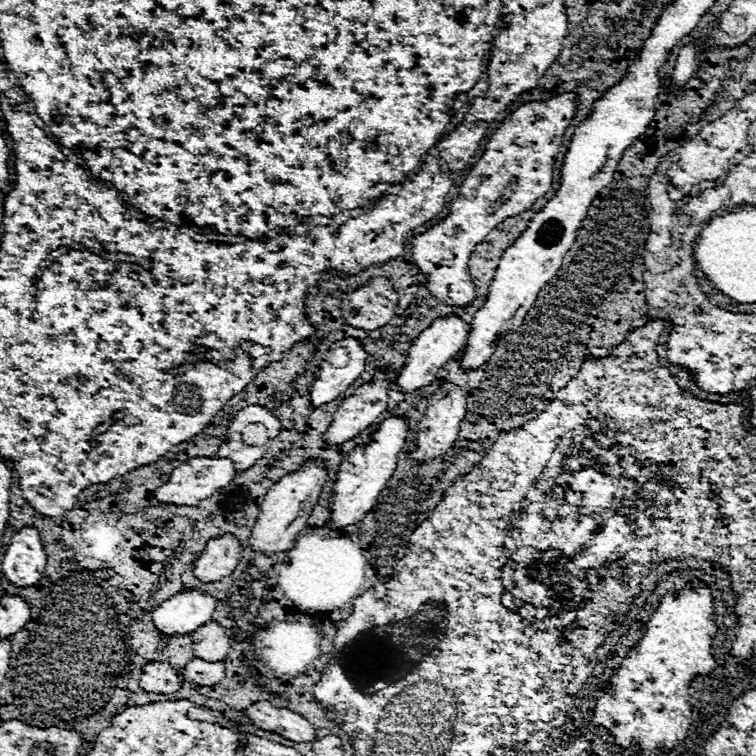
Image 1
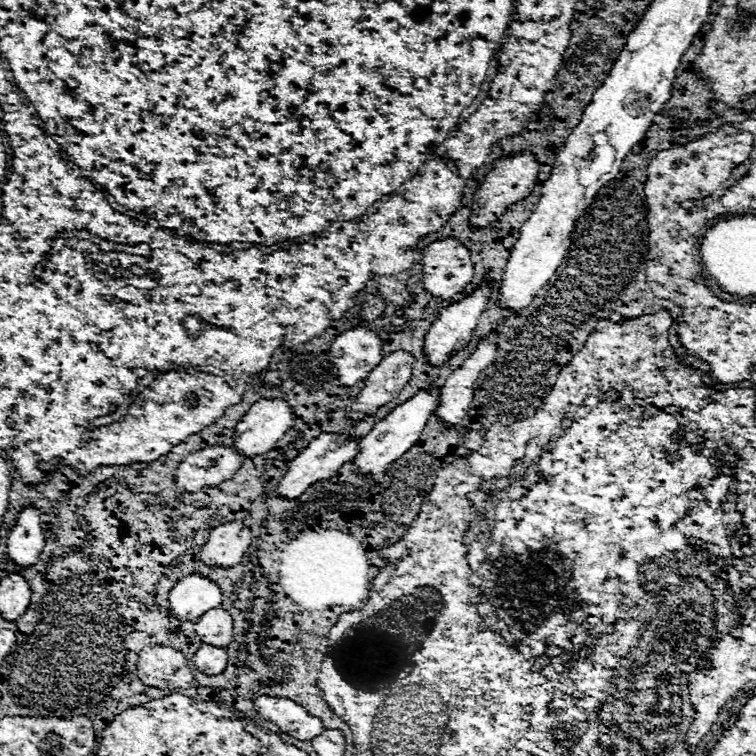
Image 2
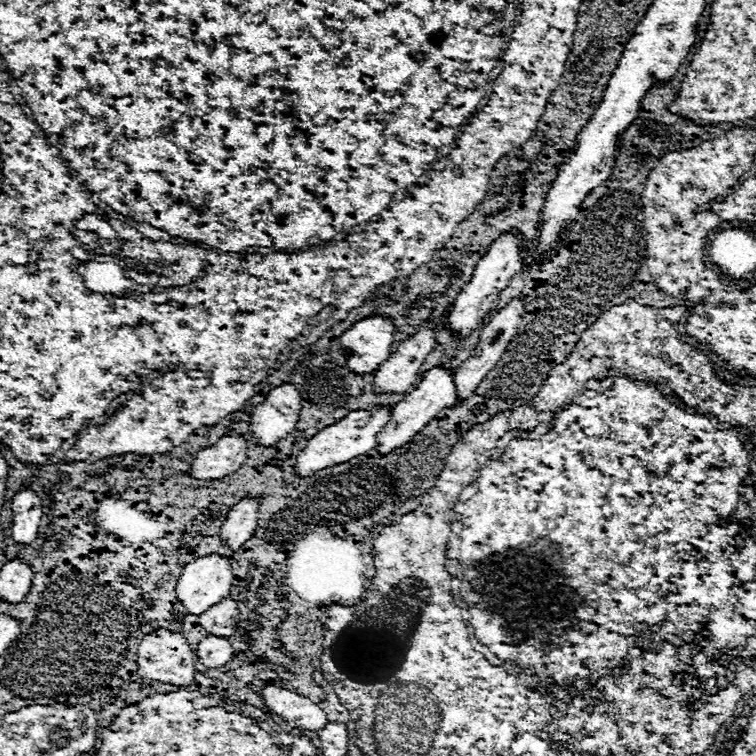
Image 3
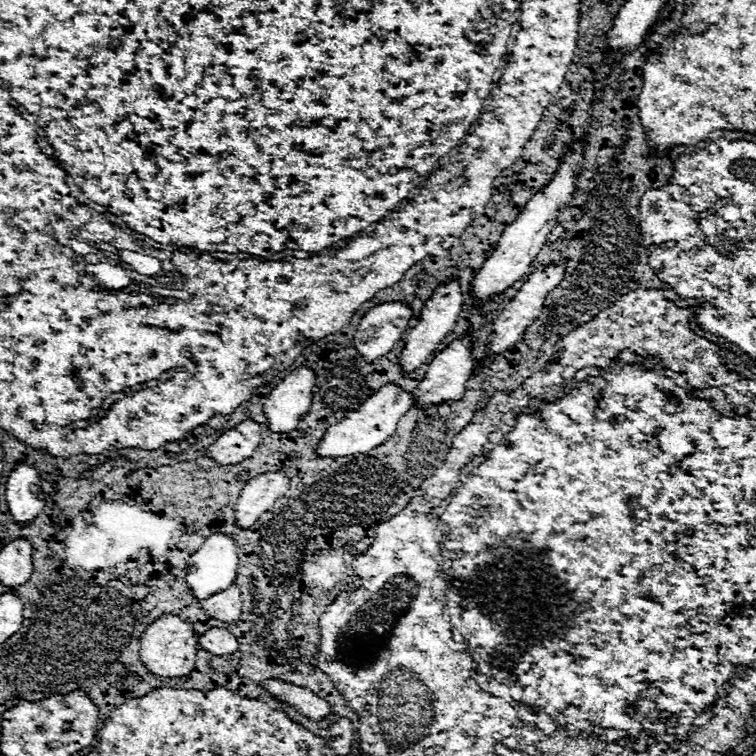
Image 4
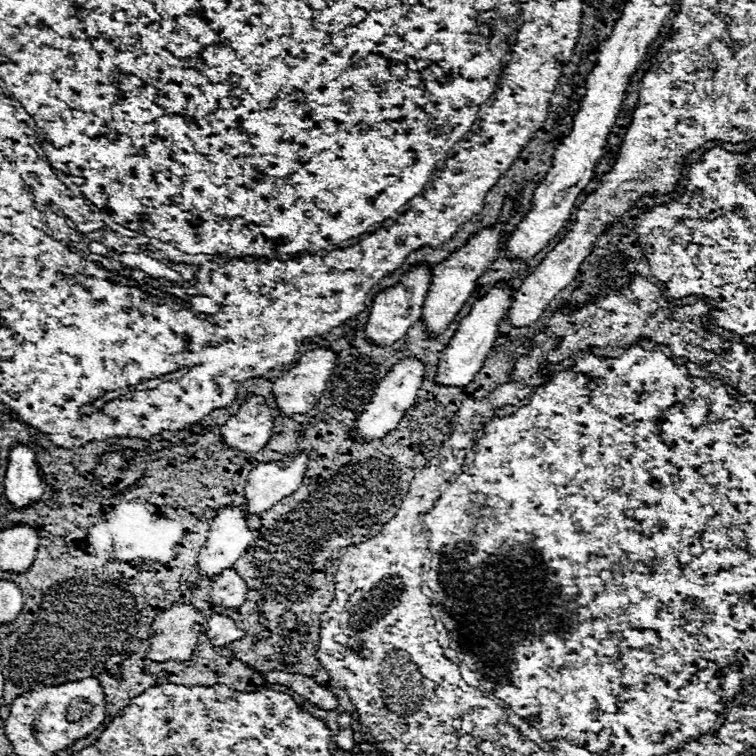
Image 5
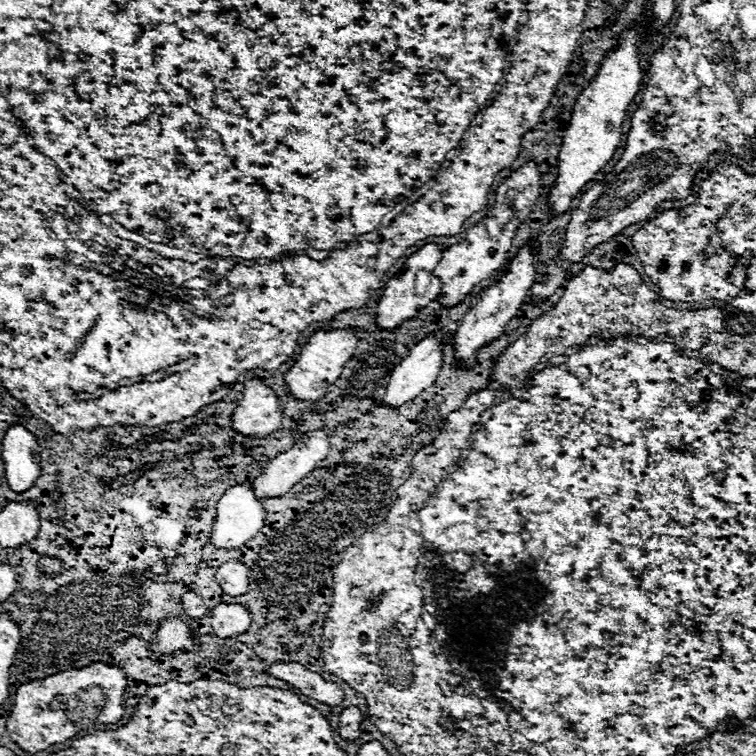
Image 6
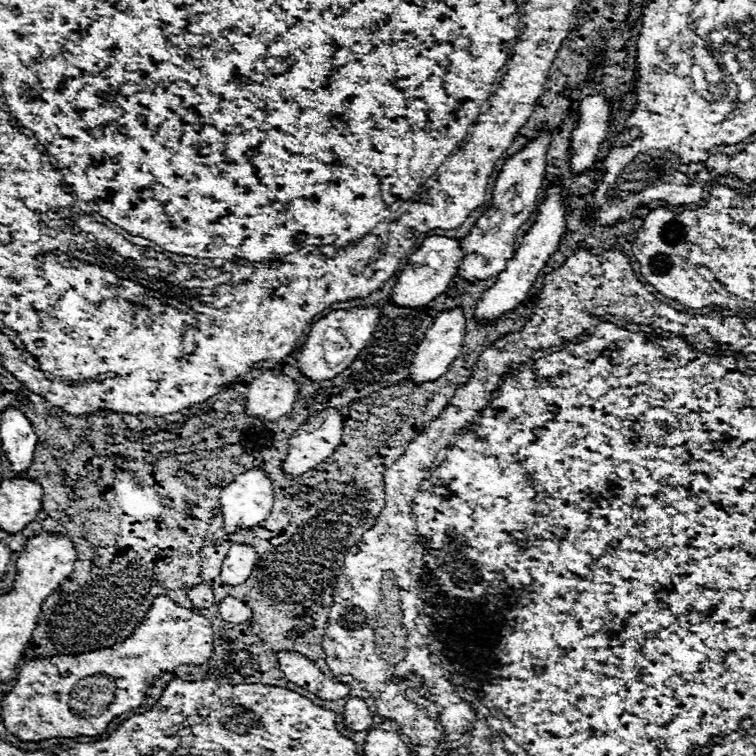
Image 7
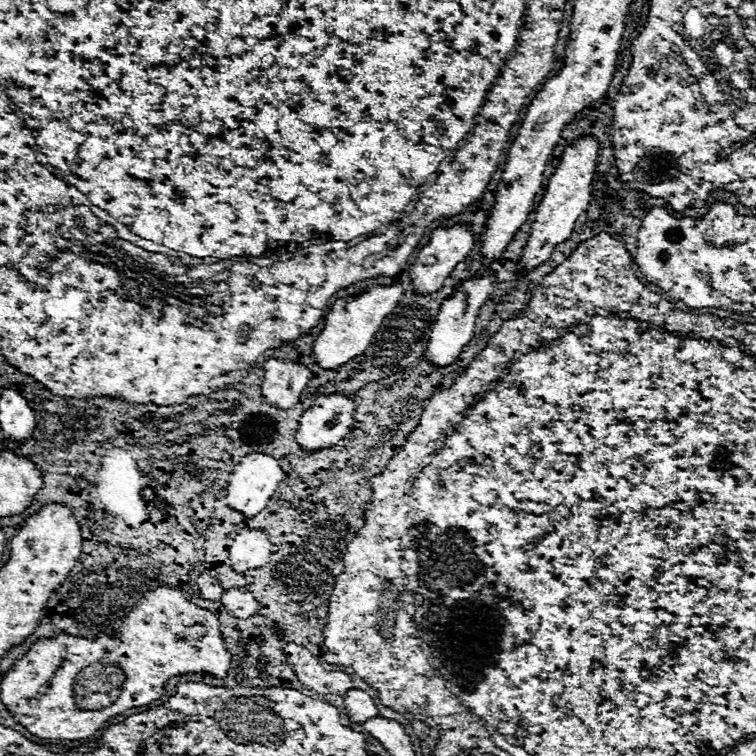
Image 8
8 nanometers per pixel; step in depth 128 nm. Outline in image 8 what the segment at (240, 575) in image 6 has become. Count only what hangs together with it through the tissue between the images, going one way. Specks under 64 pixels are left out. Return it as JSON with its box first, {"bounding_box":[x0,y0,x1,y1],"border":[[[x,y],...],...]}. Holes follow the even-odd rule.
{"bounding_box":[230,530,272,572],"border":[[[244,530],[234,536],[230,546],[230,566],[236,572],[246,572],[270,562],[272,542],[264,530]]]}

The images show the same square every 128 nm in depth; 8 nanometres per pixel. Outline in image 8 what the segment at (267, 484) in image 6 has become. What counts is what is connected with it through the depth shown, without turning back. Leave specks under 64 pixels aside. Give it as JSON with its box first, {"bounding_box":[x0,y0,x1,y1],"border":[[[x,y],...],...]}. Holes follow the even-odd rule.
{"bounding_box":[296,394,356,450],"border":[[[332,394],[332,396],[318,396],[316,402],[300,416],[300,428],[296,432],[298,444],[306,450],[318,450],[318,448],[328,448],[338,444],[352,428],[354,422],[354,412],[356,404],[352,398],[346,398],[344,394]]]}

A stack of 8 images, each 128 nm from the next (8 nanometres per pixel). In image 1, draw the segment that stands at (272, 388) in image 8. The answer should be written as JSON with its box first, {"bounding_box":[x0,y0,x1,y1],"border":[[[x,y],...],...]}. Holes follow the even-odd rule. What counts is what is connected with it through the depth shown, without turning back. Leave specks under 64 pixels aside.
{"bounding_box":[154,456,236,506],"border":[[[202,456],[202,458],[190,458],[188,462],[182,462],[178,468],[172,470],[170,478],[166,484],[162,484],[156,492],[154,498],[166,504],[178,504],[178,506],[196,506],[198,500],[208,498],[210,494],[214,494],[218,488],[224,488],[226,484],[230,484],[230,480],[234,480],[236,470],[234,470],[234,462],[230,458],[218,458],[218,456]]]}

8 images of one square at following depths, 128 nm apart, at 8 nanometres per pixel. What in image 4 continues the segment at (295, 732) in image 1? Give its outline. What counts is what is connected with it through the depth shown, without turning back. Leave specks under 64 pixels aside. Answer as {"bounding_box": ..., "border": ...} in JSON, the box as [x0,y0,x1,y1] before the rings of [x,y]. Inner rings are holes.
{"bounding_box":[262,678,330,722],"border":[[[268,678],[268,680],[262,682],[262,686],[270,694],[280,698],[282,702],[288,702],[290,706],[294,706],[296,712],[308,716],[310,720],[318,722],[318,720],[324,720],[330,714],[330,704],[308,688],[288,684],[288,682],[278,680],[278,678]]]}

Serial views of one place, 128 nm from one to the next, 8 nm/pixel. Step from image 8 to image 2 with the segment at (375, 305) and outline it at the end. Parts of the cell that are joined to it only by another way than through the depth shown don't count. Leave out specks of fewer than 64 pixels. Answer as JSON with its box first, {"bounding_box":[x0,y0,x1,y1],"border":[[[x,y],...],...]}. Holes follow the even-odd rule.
{"bounding_box":[234,398,294,456],"border":[[[260,398],[250,406],[250,410],[244,414],[244,418],[236,424],[236,438],[234,438],[234,448],[244,454],[244,456],[256,456],[264,454],[274,448],[274,442],[278,442],[290,428],[294,426],[294,416],[292,408],[280,400],[280,398]]]}

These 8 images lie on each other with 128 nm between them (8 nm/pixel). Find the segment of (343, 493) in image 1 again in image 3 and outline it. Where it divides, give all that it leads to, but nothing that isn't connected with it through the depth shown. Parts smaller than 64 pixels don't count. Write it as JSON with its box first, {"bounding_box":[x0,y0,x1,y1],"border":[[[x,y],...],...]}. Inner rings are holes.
{"bounding_box":[378,366,458,454],"border":[[[436,366],[428,372],[424,372],[424,378],[420,380],[420,384],[410,394],[406,394],[406,398],[402,402],[398,402],[394,406],[394,418],[378,434],[378,452],[386,454],[386,452],[392,452],[392,450],[400,448],[402,444],[410,442],[442,408],[454,406],[456,400],[458,400],[458,394],[454,388],[454,374],[450,370]]]}

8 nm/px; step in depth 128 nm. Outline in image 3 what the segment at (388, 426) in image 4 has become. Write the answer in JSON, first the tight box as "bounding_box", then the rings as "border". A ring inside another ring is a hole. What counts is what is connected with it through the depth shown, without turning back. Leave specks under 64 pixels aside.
{"bounding_box":[296,404,394,476],"border":[[[388,404],[388,406],[378,406],[376,410],[354,410],[348,416],[344,416],[342,420],[338,420],[336,424],[326,426],[324,430],[320,430],[310,440],[310,444],[298,454],[298,460],[296,460],[296,472],[298,472],[298,476],[310,476],[316,470],[322,470],[322,468],[328,468],[328,466],[340,464],[340,462],[346,462],[350,458],[362,456],[368,450],[376,448],[376,444],[378,444],[376,436],[390,422],[392,408],[394,406]]]}

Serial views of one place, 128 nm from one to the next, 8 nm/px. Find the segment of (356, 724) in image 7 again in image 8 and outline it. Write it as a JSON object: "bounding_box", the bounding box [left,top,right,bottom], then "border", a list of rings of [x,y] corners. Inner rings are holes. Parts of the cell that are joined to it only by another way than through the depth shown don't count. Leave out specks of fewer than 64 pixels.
{"bounding_box":[344,688,378,722],"border":[[[356,688],[348,690],[344,694],[344,704],[350,722],[366,722],[368,718],[378,716],[378,708],[374,700],[364,690],[356,690]]]}

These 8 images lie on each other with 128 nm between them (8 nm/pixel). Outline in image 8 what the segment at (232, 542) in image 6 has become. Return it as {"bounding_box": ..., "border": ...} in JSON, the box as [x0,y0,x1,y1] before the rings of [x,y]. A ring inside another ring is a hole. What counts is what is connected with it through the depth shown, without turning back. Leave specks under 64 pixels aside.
{"bounding_box":[226,452,284,516],"border":[[[252,452],[244,456],[232,472],[226,500],[234,510],[254,516],[266,506],[282,478],[284,470],[274,456]]]}

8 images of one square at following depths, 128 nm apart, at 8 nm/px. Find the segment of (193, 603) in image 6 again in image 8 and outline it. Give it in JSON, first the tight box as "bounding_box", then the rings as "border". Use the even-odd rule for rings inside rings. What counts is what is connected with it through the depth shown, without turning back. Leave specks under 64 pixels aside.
{"bounding_box":[198,574,224,600],"border":[[[200,574],[200,578],[198,578],[198,588],[200,588],[200,594],[202,594],[202,598],[206,598],[206,600],[220,600],[220,596],[222,596],[222,592],[224,592],[224,588],[220,586],[220,580],[218,578],[214,578],[214,576],[210,576],[210,574]]]}

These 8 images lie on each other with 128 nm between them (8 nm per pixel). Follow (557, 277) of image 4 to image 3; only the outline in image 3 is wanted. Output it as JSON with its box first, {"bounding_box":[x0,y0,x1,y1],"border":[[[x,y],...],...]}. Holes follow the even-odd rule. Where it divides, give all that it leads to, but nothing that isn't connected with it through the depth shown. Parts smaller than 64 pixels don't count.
{"bounding_box":[454,298,526,400],"border":[[[514,298],[512,302],[508,302],[506,308],[502,308],[498,314],[494,314],[492,320],[482,328],[482,332],[480,332],[480,342],[478,342],[478,346],[474,348],[472,356],[470,356],[462,366],[458,366],[458,368],[454,370],[458,400],[468,398],[468,396],[478,388],[478,384],[486,378],[486,374],[498,364],[498,360],[500,360],[502,354],[506,352],[508,344],[512,342],[512,338],[514,338],[514,334],[516,334],[516,330],[518,330],[518,324],[520,324],[520,320],[524,318],[524,314],[526,314],[526,302],[524,302],[522,298]]]}

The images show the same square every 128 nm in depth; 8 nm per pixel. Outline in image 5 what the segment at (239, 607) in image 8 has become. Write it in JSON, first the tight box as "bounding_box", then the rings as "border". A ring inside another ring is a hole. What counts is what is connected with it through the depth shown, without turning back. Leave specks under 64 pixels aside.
{"bounding_box":[206,614,246,646],"border":[[[212,614],[212,616],[208,618],[206,636],[210,638],[210,642],[212,642],[214,646],[224,646],[224,644],[228,644],[228,642],[240,640],[242,636],[246,636],[246,632],[240,630],[232,618],[222,616],[222,614]]]}

